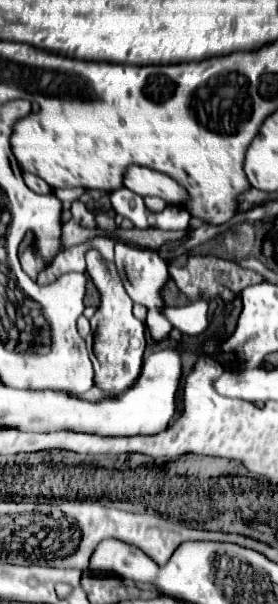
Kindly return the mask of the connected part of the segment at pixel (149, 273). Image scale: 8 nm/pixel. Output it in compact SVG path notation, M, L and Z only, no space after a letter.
M116 243L114 248L114 261L119 271L119 277L123 279L123 285L129 293L129 297L147 307L147 319L145 319L145 325L147 325L147 331L149 335L153 337L153 341L163 341L169 337L173 325L169 323L169 319L163 315L163 307L165 307L165 301L163 301L163 287L165 283L169 281L169 273L167 273L167 263L163 261L159 253L151 251L149 249L120 249L120 243Z

